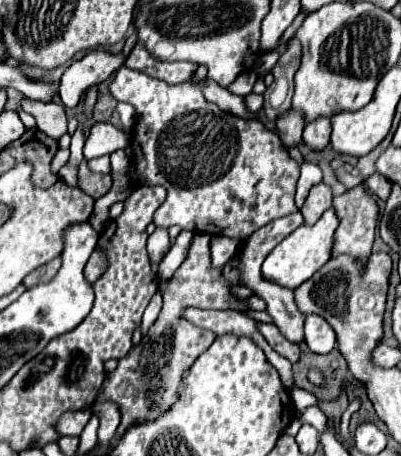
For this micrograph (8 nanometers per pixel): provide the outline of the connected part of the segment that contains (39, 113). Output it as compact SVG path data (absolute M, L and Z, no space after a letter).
M25 97L22 109L35 118L37 128L47 136L58 140L67 132L68 120L62 104L39 103Z

